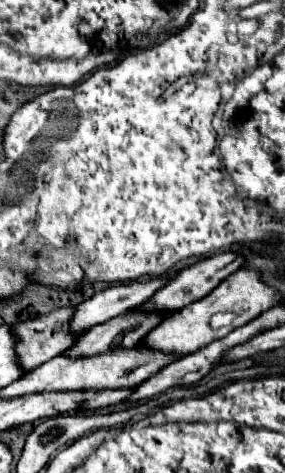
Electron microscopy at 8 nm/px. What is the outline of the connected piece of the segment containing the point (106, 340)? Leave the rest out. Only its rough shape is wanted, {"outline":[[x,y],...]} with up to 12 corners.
{"outline":[[112,318],[80,334],[64,356],[134,348],[162,318]]}

